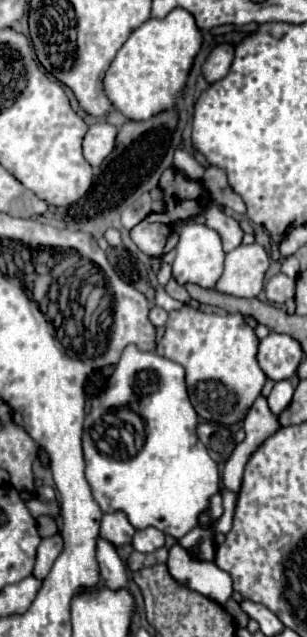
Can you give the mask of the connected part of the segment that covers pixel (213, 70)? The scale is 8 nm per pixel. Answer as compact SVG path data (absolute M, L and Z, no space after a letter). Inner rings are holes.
M221 44L211 50L211 54L207 56L207 60L201 68L201 74L209 84L221 80L227 74L227 70L231 68L231 62L233 62L233 52L235 50L231 44Z

